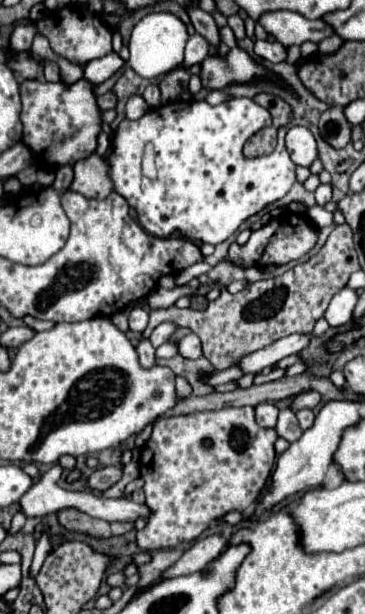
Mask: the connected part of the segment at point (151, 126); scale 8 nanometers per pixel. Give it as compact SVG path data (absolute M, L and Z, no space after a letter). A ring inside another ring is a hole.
M231 98L219 106L211 106L205 100L169 102L147 110L139 120L125 118L119 122L111 142L111 152L105 158L109 164L109 178L113 180L115 192L121 194L131 208L135 208L139 224L149 234L159 238L179 236L197 244L217 246L233 236L247 218L281 200L295 182L295 164L285 148L287 128L279 128L277 146L271 154L257 158L243 156L245 142L265 126L271 126L271 114L263 106L257 106L251 98ZM149 142L155 148L157 166L157 180L153 182L141 176L141 152Z

